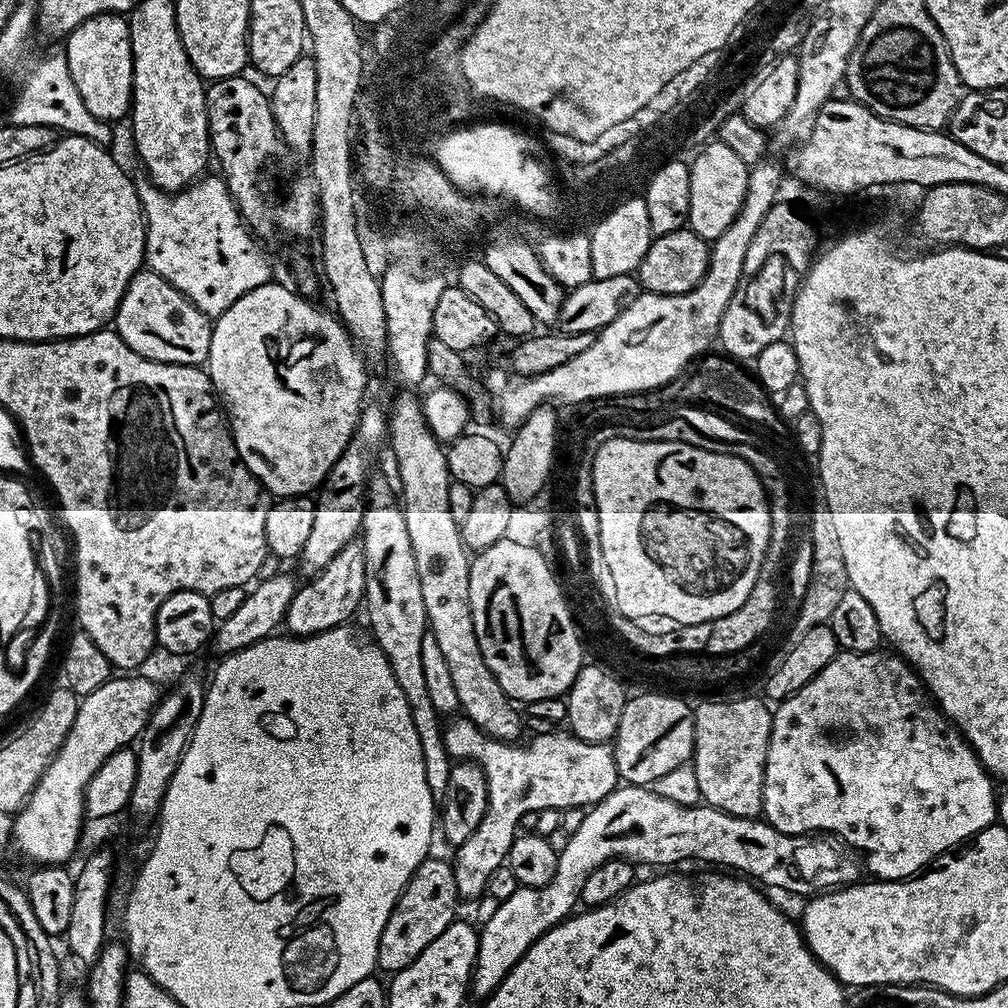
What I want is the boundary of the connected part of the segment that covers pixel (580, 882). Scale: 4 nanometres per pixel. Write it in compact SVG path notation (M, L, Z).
M624 784L618 786L606 798L591 805L582 818L582 826L574 830L563 841L564 849L559 849L556 857L554 878L541 888L525 888L517 886L510 898L499 901L496 909L488 916L488 921L479 925L480 941L478 942L478 958L472 971L470 992L473 997L487 998L492 991L510 974L510 970L524 957L526 950L542 934L546 934L555 924L560 924L577 911L580 904L582 886L586 886L586 878L602 866L607 860L630 860L633 865L640 864L680 864L683 860L705 860L705 865L719 866L731 870L744 878L759 882L765 889L781 888L784 892L793 892L796 896L811 898L833 888L846 888L861 879L862 856L852 845L839 838L829 838L824 834L795 836L782 834L777 828L763 818L738 818L734 814L726 814L717 808L707 806L685 806L675 804L669 796L660 796L651 787Z

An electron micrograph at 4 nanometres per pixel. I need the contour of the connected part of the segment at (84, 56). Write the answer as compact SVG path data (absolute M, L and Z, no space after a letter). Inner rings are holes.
M104 12L100 16L90 18L79 24L66 37L66 55L70 66L70 78L74 78L74 86L78 86L78 94L82 94L82 102L86 102L86 110L94 114L94 118L117 122L129 115L132 107L132 47L130 46L130 30L128 21L123 15Z

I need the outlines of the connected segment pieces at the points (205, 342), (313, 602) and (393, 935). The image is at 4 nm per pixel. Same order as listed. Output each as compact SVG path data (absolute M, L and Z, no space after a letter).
M141 270L130 278L124 296L116 308L115 331L138 354L163 364L203 365L210 354L213 321L170 286L166 278Z
M353 542L348 544L342 550L338 550L338 554L334 554L334 558L330 558L330 562L324 567L323 570L317 572L315 576L311 577L307 582L301 583L299 587L297 587L296 593L294 594L294 598L290 598L290 606L286 610L286 614L284 615L284 623L282 625L283 631L287 633L289 636L317 636L318 634L322 634L326 630L330 630L331 628L339 628L341 626L347 625L349 623L348 619L351 618L352 615L355 614L356 611L361 611L362 605L364 604L364 587L366 586L366 562L364 561L364 545L360 542Z
M435 858L420 863L418 870L414 870L414 874L406 882L382 930L376 968L388 972L387 974L395 974L410 966L410 962L414 962L414 958L418 958L418 954L422 954L422 950L426 950L426 946L430 946L430 942L434 942L434 938L438 938L438 934L442 934L442 930L446 930L446 926L450 926L453 920L457 919L456 903L458 897L451 863L447 859Z

